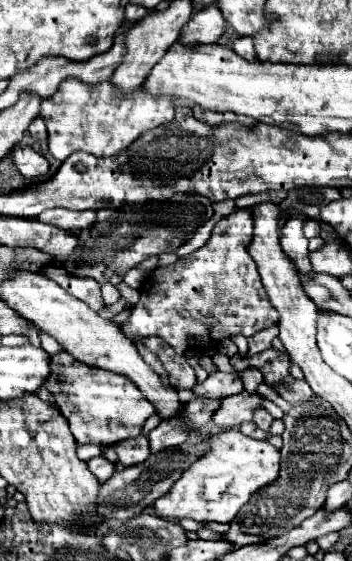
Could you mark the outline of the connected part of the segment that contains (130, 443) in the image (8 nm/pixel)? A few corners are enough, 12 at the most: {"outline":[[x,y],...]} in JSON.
{"outline":[[138,436],[114,446],[118,462],[142,464],[150,456],[148,438]]}

